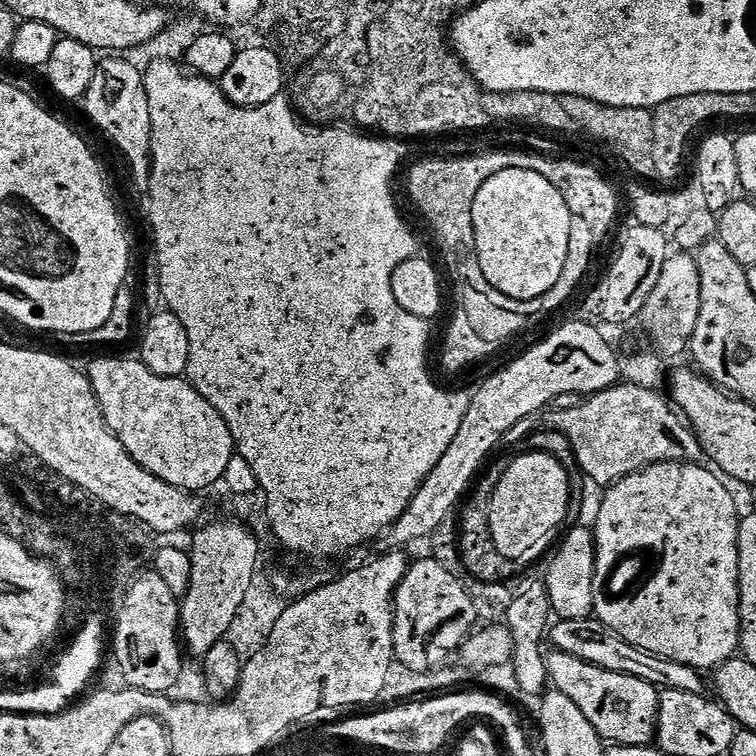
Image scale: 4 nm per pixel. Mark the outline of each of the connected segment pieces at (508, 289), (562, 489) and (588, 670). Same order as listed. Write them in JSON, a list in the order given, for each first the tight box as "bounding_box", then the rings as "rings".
[{"bounding_box":[472,168,571,300],"rings":[[[507,168],[490,178],[478,190],[472,207],[476,249],[482,266],[482,274],[502,294],[519,300],[537,300],[558,282],[566,262],[567,247],[570,246],[571,210],[562,202],[562,194],[542,178],[525,168]]]},{"bounding_box":[488,452,570,562],"rings":[[[528,452],[512,460],[510,470],[496,484],[488,516],[497,551],[513,562],[536,560],[548,548],[552,532],[561,531],[570,495],[566,469],[544,452]]]},{"bounding_box":[548,652,660,746],"rings":[[[556,652],[554,658],[556,658],[556,664],[554,660],[548,665],[551,687],[555,691],[566,694],[566,698],[570,698],[570,702],[574,702],[574,706],[578,706],[578,710],[582,710],[586,722],[590,722],[590,726],[594,726],[594,730],[601,738],[612,744],[648,746],[653,743],[657,706],[660,701],[660,692],[656,685],[647,684],[645,680],[639,680],[633,676],[624,676],[621,672],[611,672],[605,668],[587,664],[565,652]]]}]

